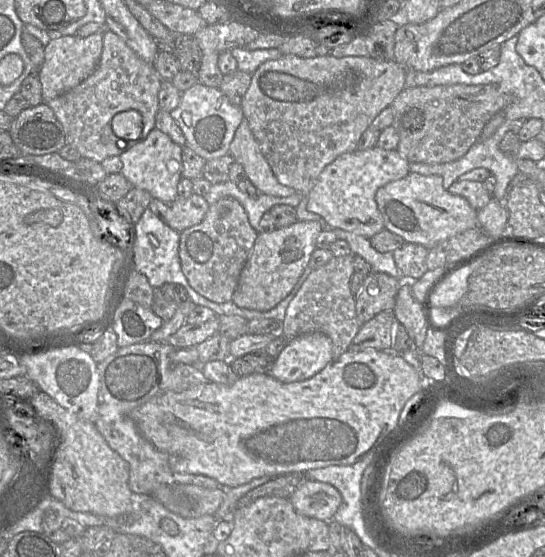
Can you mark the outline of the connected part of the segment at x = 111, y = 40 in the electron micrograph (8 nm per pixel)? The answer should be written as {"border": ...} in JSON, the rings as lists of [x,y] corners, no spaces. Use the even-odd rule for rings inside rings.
{"border":[[[107,30],[103,34],[101,58],[95,71],[76,87],[42,103],[47,103],[61,123],[67,145],[75,148],[84,158],[102,162],[107,157],[120,156],[146,139],[155,128],[161,82],[153,64],[143,61],[119,36]],[[129,109],[139,111],[143,117],[140,140],[121,139],[112,130],[112,118]]]}

